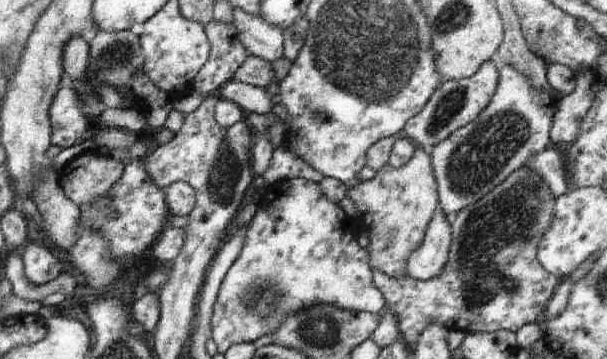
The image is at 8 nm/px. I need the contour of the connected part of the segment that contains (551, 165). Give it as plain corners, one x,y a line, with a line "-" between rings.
548,148
530,157
525,165
546,181
546,185
550,187
552,195
556,198
572,189
571,183
568,182
569,174
566,172
565,157
564,153

